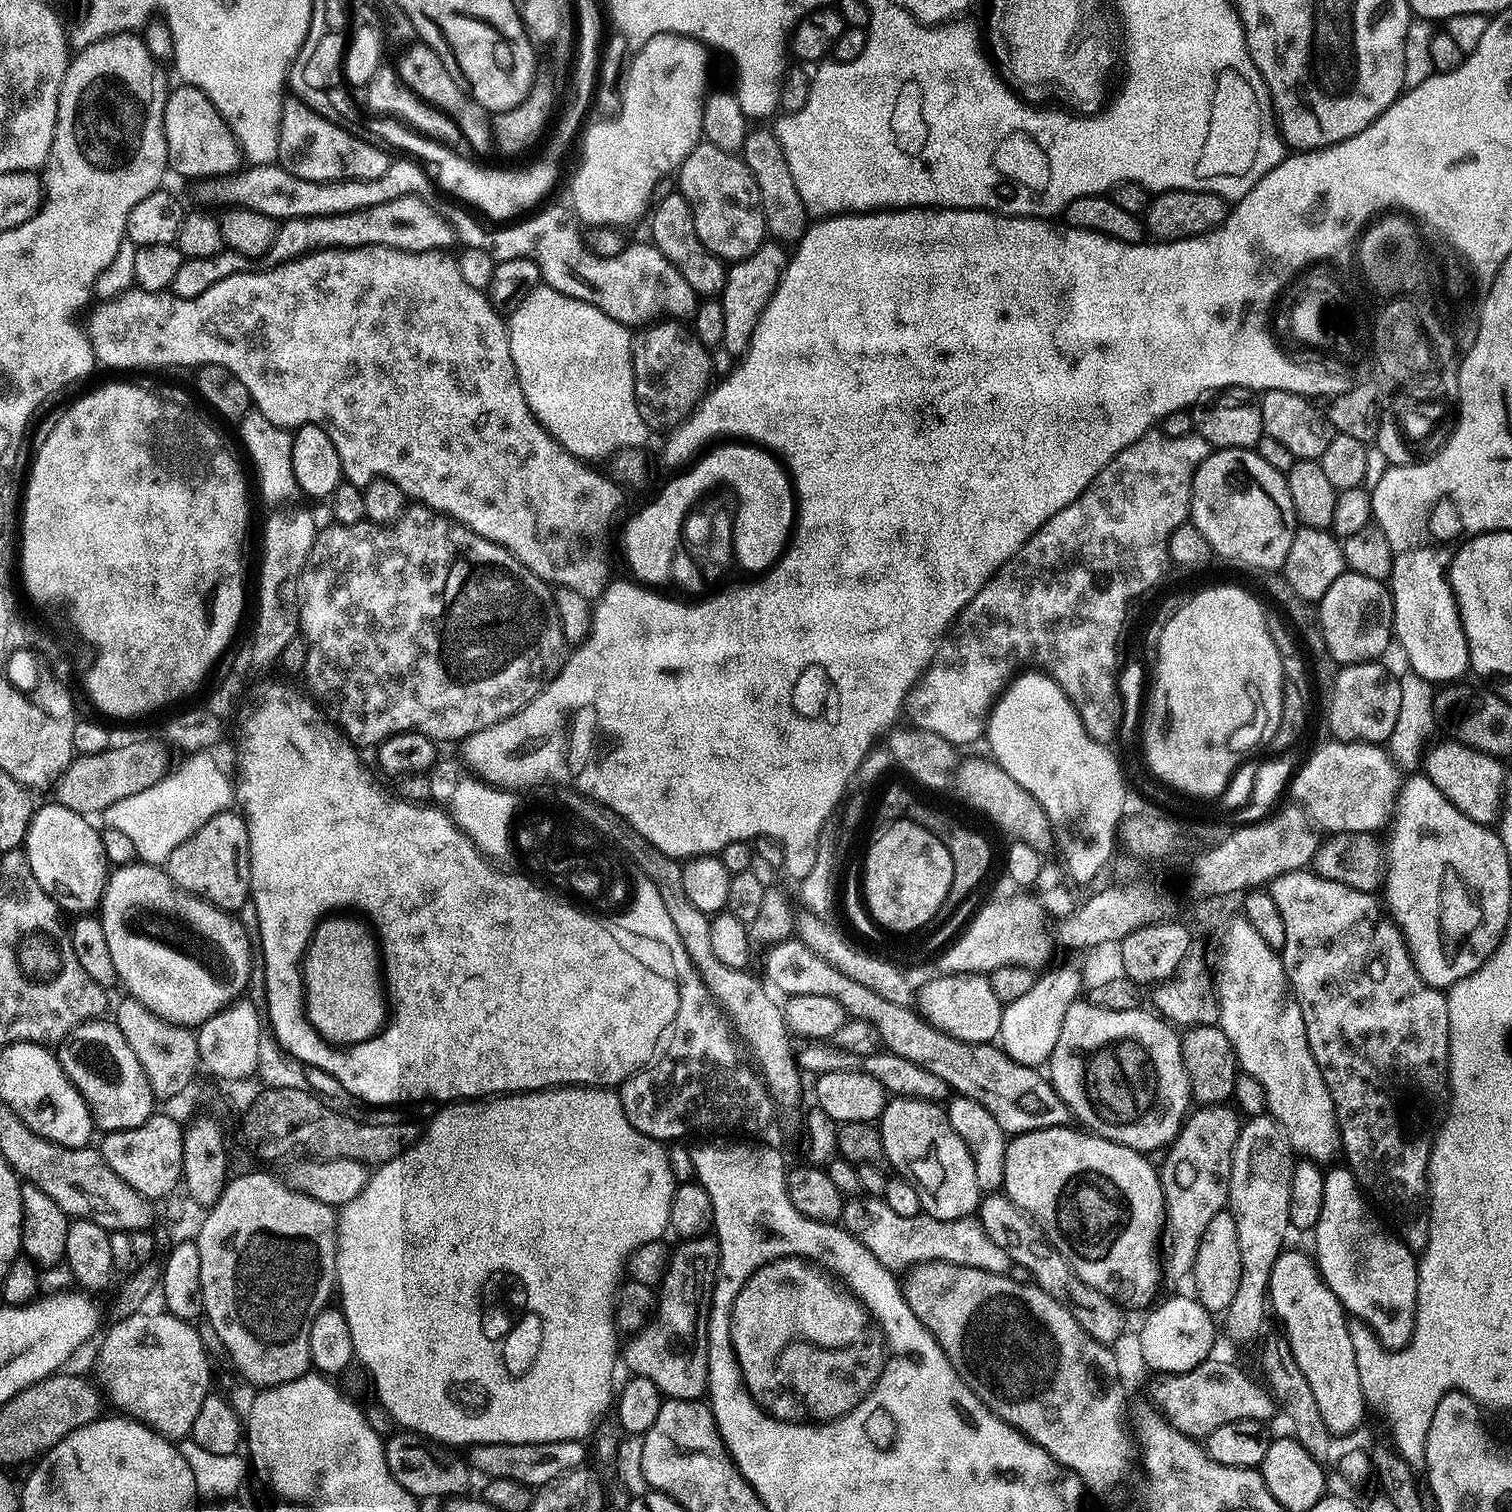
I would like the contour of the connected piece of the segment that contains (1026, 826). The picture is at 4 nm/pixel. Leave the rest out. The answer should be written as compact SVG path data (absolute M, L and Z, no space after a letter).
M966 759L959 765L958 785L960 792L980 812L985 812L1000 828L1005 828L1021 844L1028 844L1037 852L1047 853L1052 844L1052 829L1048 827L1048 820L1044 811L1028 792L1014 782L996 763L984 760Z

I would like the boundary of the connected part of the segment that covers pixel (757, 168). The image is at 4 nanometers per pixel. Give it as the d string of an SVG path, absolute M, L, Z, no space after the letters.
M751 127L744 139L742 158L754 174L755 182L759 188L759 200L762 202L765 227L772 235L784 234L797 237L803 235L808 221L808 211L804 198L798 194L797 177L790 173L790 166L786 154L777 139L775 131L771 128Z

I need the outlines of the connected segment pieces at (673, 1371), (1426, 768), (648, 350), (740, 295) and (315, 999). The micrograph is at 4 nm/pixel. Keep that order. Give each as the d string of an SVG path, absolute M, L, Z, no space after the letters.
M665 1278L658 1285L658 1295L654 1300L657 1316L637 1336L630 1337L625 1348L623 1345L622 1364L629 1368L632 1376L650 1378L650 1382L654 1382L654 1386L658 1386L658 1390L665 1397L673 1400L699 1400L708 1391L708 1318L704 1313L710 1307L713 1289L704 1284L697 1288L680 1288L676 1296L681 1304L672 1304L670 1280Z
M1449 738L1445 744L1436 744L1427 749L1422 760L1422 772L1446 794L1446 798L1466 818L1485 826L1492 826L1499 821L1505 805L1506 790L1504 790L1504 768L1499 759L1488 753L1479 752L1468 745Z
M676 318L657 319L633 335L632 369L636 375L636 401L649 429L671 430L692 413L713 379L712 360L708 354L709 349L696 339L693 329Z
M765 242L761 248L754 250L754 254L750 254L750 258L735 261L728 268L724 291L718 297L722 312L725 314L723 350L742 354L748 348L754 330L758 326L770 298L776 292L776 287L780 284L780 277L784 275L785 263L786 252L784 256L783 246Z
M332 904L332 908L316 912L316 920L312 920L308 936L304 936L300 956L300 1020L312 1032L312 1040L320 1040L320 1048L333 1052L338 1047L336 1028L341 1027L341 1038L351 1046L372 1040L372 1023L380 1026L396 1020L384 932L380 932L380 924L376 924L376 916L368 908L360 908L360 904Z

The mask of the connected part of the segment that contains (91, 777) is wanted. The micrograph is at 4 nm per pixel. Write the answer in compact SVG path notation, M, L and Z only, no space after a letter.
M136 740L133 744L119 744L102 754L77 755L55 782L55 803L66 806L66 810L96 818L114 806L114 802L122 802L122 798L130 798L130 794L150 790L150 786L157 784L169 771L168 756L158 743Z

